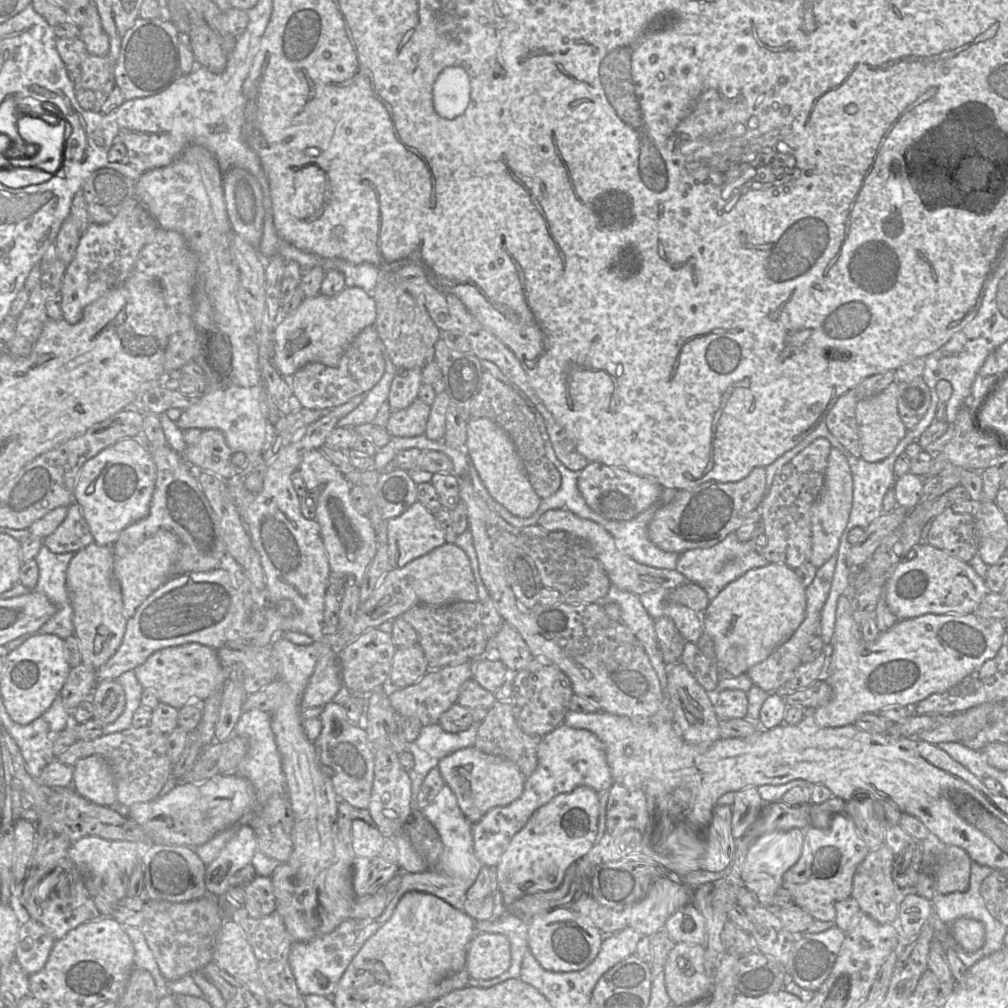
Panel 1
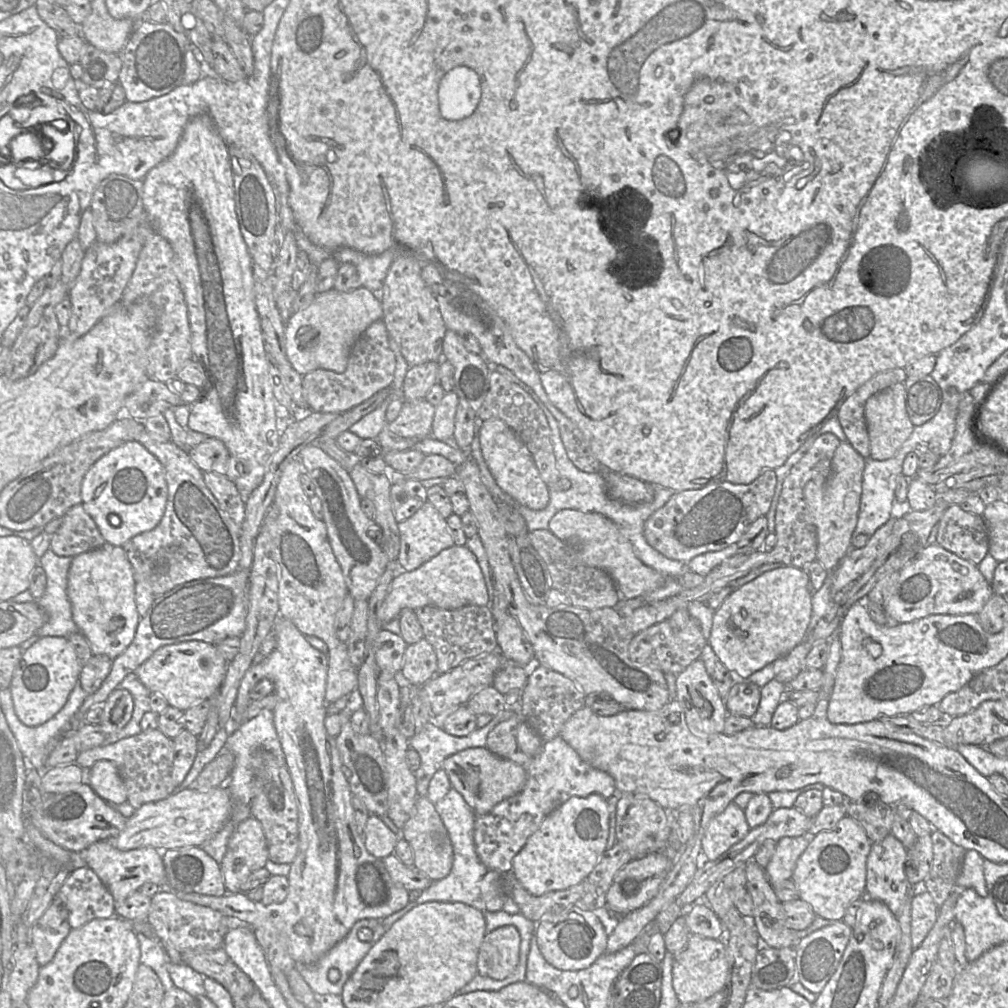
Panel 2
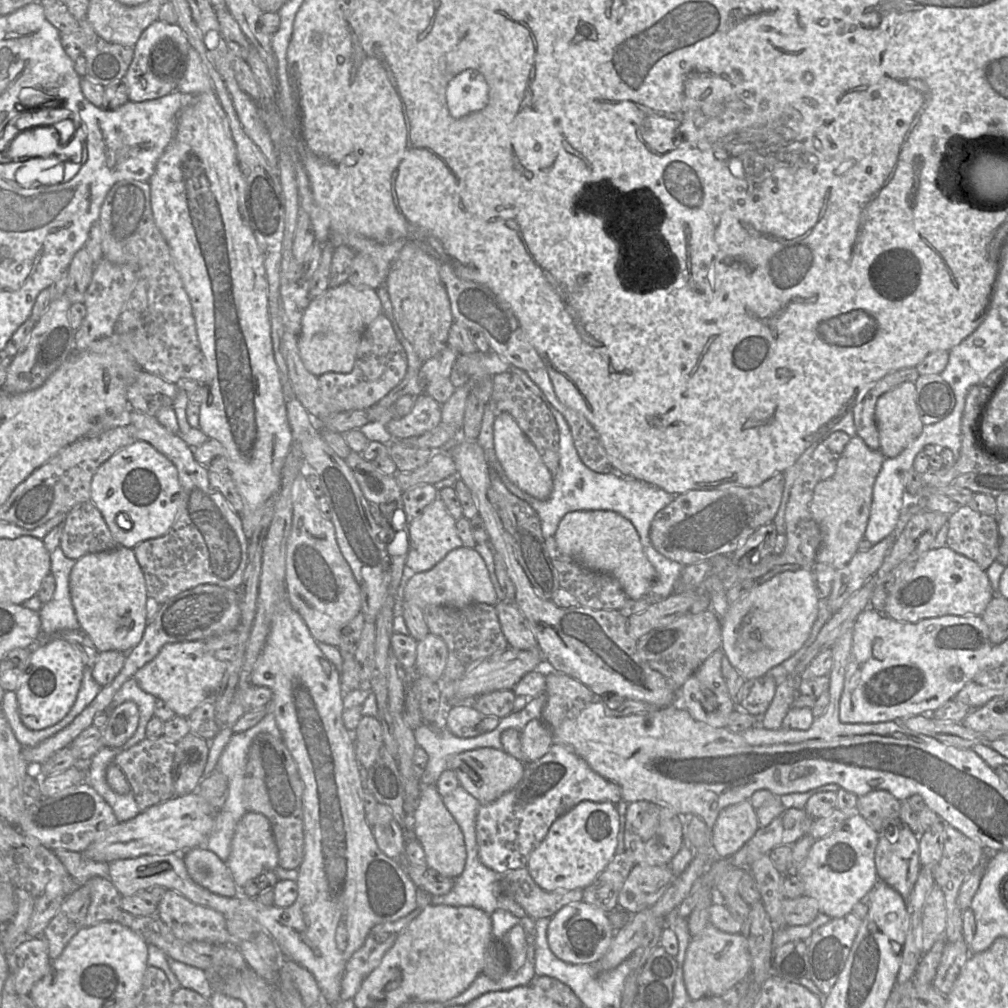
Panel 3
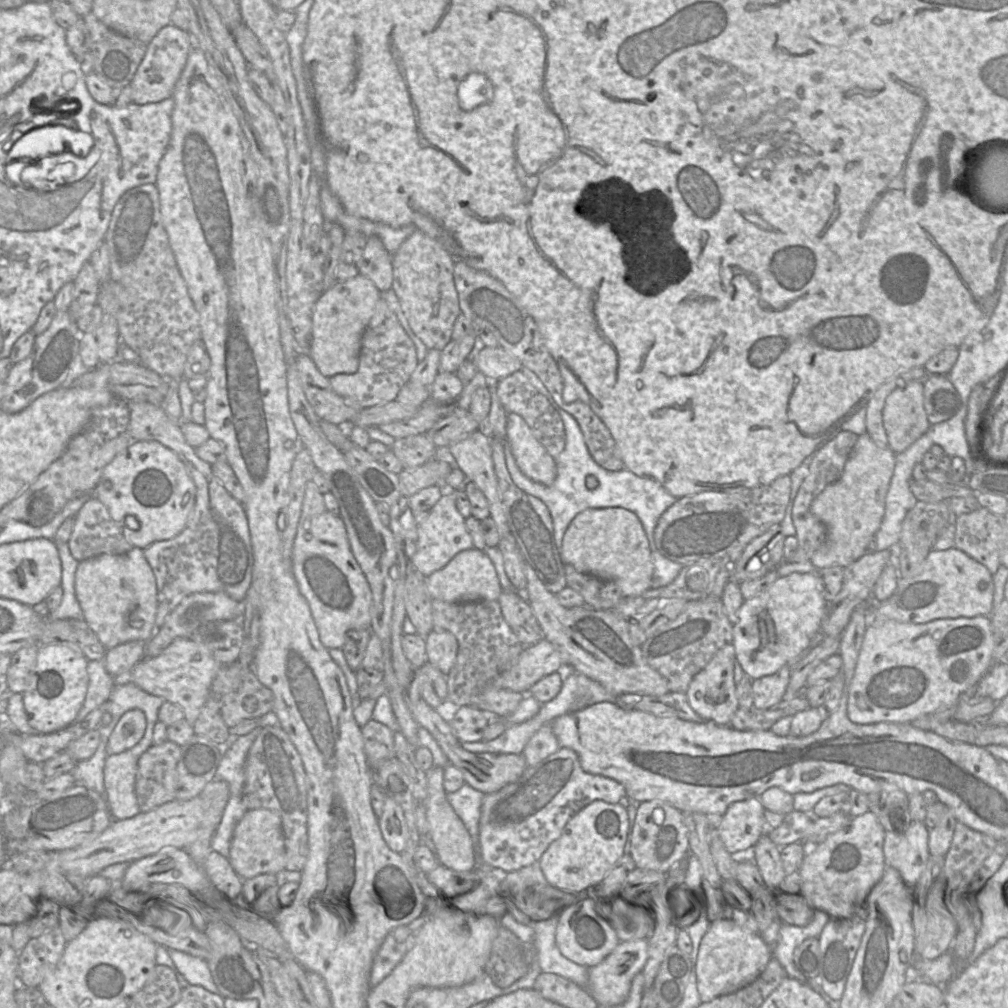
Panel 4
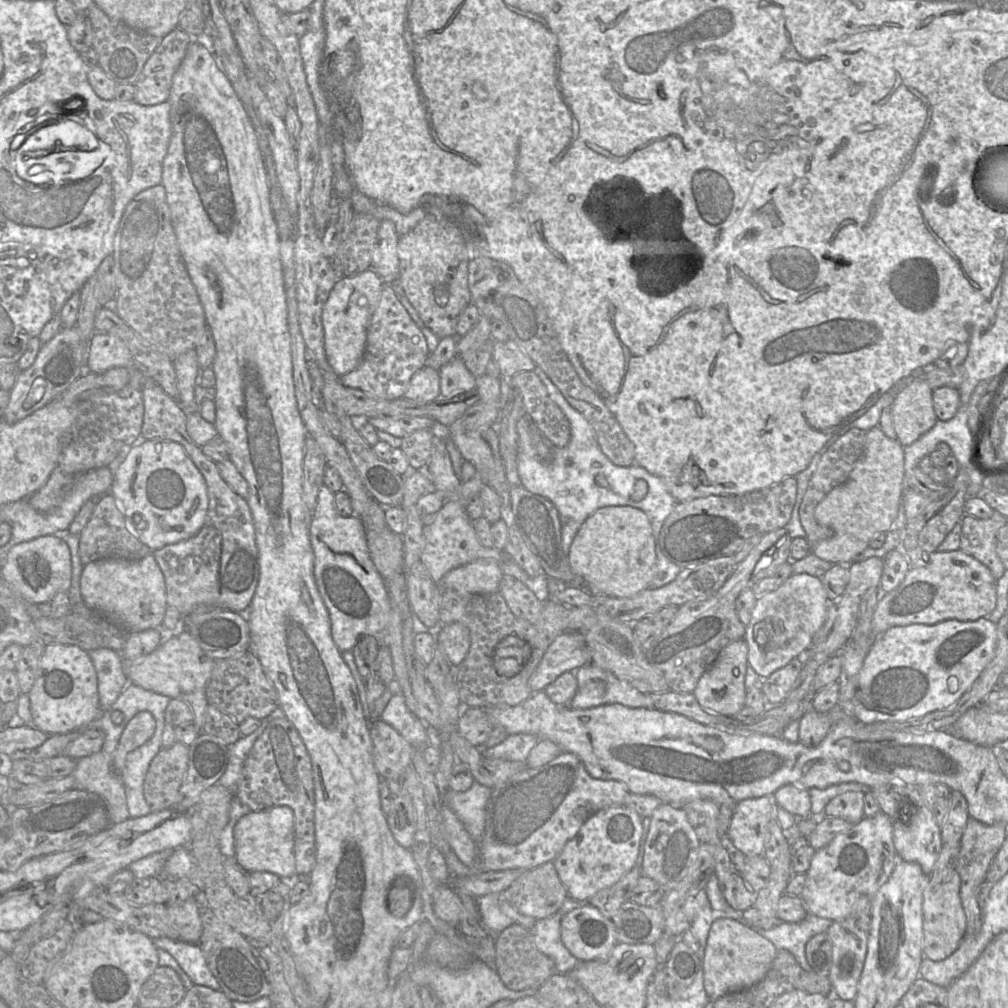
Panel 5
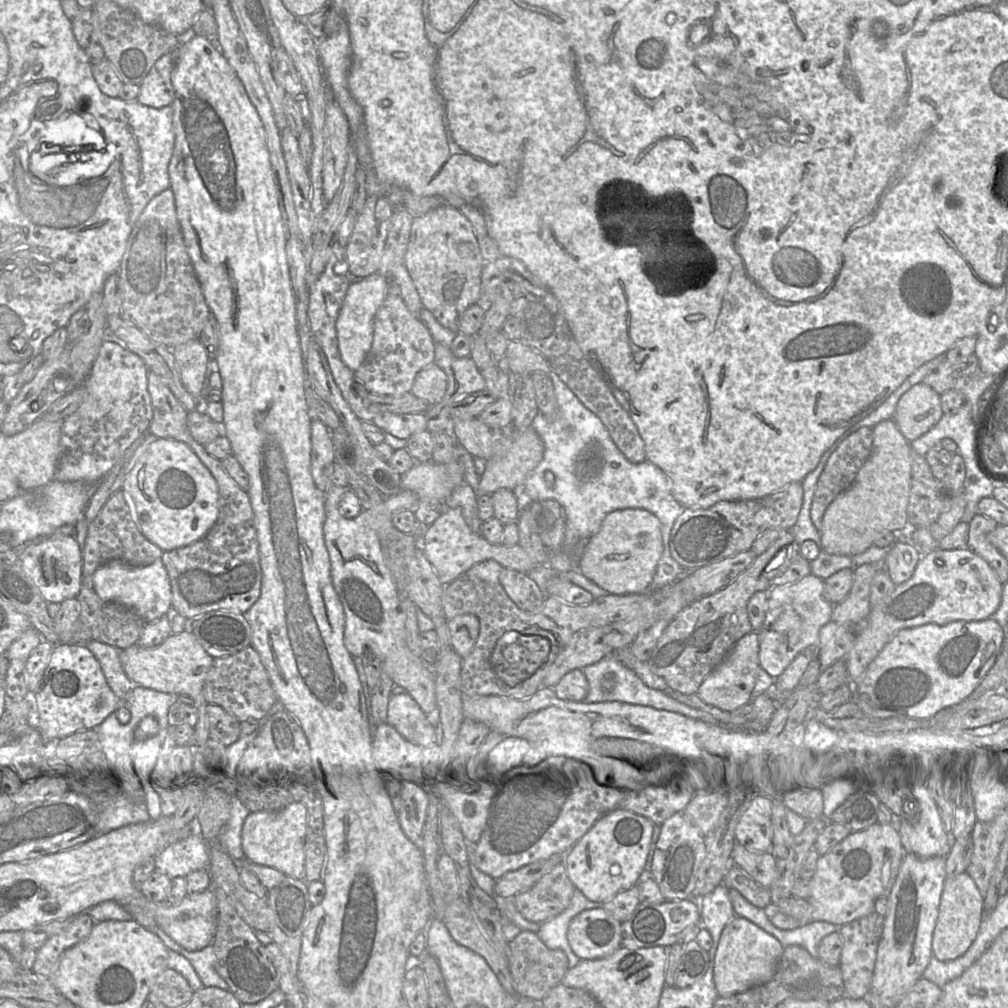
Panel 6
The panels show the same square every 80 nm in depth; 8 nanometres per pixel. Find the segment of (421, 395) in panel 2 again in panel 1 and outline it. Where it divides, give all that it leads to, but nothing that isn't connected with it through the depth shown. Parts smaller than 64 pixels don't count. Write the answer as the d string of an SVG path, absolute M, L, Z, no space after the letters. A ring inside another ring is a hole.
M399 370L394 377L387 402L393 412L407 408L418 398L422 386L422 370Z

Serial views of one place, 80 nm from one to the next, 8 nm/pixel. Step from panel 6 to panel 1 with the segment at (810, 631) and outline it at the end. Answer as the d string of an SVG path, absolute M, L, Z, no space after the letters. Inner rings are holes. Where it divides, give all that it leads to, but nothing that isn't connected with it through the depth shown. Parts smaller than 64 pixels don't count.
M768 563L729 583L703 612L703 633L714 643L720 670L738 677L767 659L801 625L806 608L805 588L795 570L785 564Z

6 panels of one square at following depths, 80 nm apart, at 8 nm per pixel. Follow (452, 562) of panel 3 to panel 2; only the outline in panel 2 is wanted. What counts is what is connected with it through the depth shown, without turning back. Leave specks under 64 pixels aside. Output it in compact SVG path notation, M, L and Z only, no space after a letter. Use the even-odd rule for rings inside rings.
M454 545L442 550L419 568L395 576L376 616L381 624L385 624L398 618L405 609L431 606L451 610L467 605L486 606L488 602L488 589L475 555L466 546Z

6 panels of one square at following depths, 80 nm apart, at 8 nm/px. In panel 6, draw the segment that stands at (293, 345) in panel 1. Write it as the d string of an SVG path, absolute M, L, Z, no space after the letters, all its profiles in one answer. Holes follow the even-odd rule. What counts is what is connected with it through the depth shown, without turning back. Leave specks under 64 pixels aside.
M379 273L352 280L336 321L337 340L340 356L344 364L356 371L368 354L374 333L374 318L382 305L388 281Z

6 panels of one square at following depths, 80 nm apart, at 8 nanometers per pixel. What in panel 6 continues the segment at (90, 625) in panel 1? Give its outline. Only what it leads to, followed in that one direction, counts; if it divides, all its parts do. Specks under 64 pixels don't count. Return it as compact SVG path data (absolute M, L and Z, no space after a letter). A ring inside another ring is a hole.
M161 559L141 567L129 565L121 560L108 561L93 574L93 586L102 600L117 602L127 607L145 623L151 623L173 611L170 580Z

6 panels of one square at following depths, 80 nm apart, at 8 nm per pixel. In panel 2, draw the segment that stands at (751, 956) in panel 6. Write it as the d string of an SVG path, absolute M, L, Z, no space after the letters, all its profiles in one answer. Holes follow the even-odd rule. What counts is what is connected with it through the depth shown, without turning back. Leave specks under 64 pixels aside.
M691 935L672 965L672 984L679 1002L690 1004L706 1000L716 993L726 991L728 983L729 966L725 941Z

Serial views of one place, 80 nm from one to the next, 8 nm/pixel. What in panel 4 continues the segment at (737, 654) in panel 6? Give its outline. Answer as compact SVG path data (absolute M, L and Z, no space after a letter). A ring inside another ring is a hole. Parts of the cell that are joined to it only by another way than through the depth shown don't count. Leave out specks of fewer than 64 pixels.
M731 644L719 649L708 664L691 680L685 692L691 708L705 721L728 726L739 708L734 680L734 663L737 661L735 648Z

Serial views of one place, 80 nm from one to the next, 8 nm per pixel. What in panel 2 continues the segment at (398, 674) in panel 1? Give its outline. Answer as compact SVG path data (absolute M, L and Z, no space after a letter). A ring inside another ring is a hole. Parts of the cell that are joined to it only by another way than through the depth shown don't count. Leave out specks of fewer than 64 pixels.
M422 638L415 644L407 646L400 673L415 686L425 684L438 674L437 656L427 640Z

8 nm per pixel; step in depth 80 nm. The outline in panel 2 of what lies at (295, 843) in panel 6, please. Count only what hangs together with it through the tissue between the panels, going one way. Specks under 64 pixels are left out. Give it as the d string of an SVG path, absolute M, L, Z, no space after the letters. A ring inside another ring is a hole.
M250 816L241 822L230 838L227 852L220 863L228 894L241 892L242 884L269 860L262 824Z

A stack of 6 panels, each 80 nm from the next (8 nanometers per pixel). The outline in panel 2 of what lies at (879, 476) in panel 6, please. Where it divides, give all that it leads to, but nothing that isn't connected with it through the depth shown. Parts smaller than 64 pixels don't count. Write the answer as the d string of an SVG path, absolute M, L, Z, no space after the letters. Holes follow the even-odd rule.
M841 442L835 450L831 473L824 484L808 482L805 487L805 499L811 521L817 531L816 561L832 572L852 548L852 538L858 521L862 493L862 477L865 467L863 458L851 444Z

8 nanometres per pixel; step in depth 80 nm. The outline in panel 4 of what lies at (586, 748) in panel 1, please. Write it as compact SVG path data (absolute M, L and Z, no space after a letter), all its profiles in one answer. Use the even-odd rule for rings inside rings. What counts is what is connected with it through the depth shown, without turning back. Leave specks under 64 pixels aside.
M560 747L538 764L527 766L515 782L485 795L479 821L479 861L488 869L503 873L537 863L568 821L594 801L624 803L625 788L611 778L585 772L578 755Z

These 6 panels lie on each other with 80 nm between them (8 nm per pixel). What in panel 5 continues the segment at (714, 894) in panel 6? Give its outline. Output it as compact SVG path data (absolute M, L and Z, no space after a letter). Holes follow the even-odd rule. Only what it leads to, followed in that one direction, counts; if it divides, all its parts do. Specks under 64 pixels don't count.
M706 886L697 892L693 897L687 899L682 906L690 922L691 932L703 949L707 943L708 934L713 922L719 919L719 913L715 912L706 896Z

